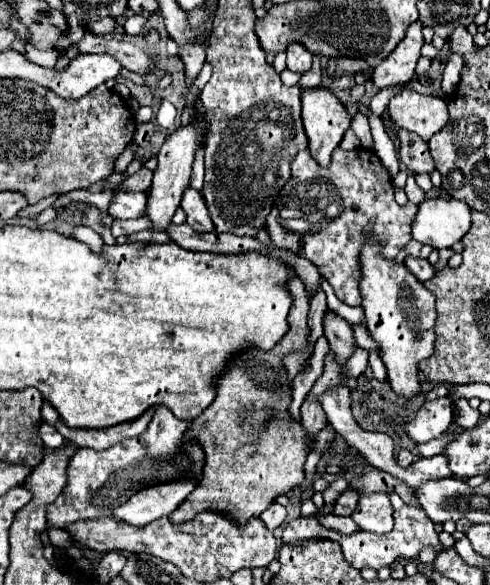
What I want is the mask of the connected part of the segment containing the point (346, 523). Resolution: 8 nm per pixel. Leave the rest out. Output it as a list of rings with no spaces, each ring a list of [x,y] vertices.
[[[317,513],[315,519],[325,527],[325,529],[331,529],[331,531],[337,531],[341,535],[351,535],[355,531],[359,531],[359,527],[355,525],[355,521],[351,517],[337,517],[337,515],[321,515]]]

